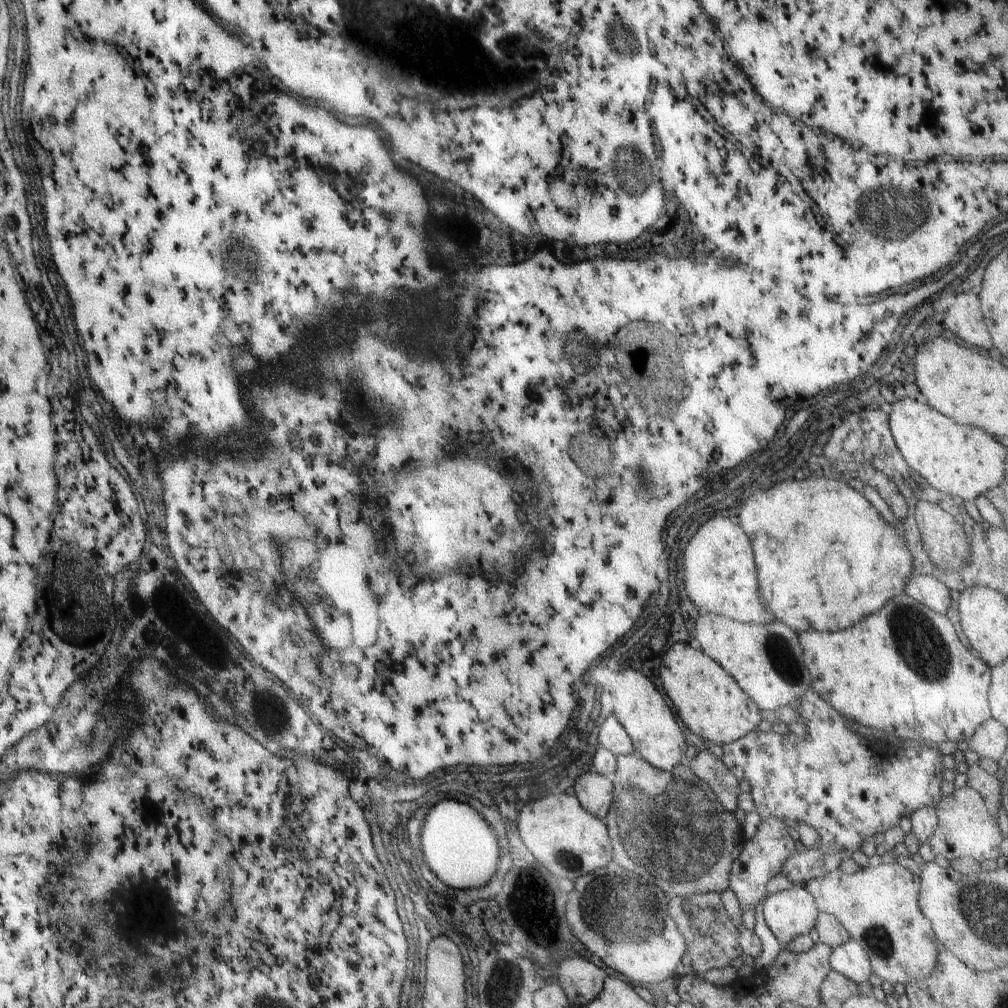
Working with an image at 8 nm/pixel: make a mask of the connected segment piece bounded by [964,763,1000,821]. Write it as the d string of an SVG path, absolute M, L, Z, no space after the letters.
M977 763L968 766L966 772L966 784L969 788L974 789L977 794L983 799L986 809L994 816L997 821L997 810L999 807L999 790L1000 782L994 775L985 772L979 768Z

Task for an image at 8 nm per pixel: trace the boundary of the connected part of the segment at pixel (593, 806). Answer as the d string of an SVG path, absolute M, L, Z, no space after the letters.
M585 772L574 780L570 792L590 815L598 819L602 820L611 806L612 782L607 776Z

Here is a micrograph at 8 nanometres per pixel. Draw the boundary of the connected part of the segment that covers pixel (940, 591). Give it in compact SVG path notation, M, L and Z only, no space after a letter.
M911 573L902 592L932 611L945 614L949 606L949 589L931 575Z

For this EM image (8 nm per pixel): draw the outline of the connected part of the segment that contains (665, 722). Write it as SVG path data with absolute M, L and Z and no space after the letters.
M619 672L619 678L611 688L611 698L613 698L613 716L631 740L632 753L635 757L664 771L671 770L677 763L684 761L683 752L687 746L675 716L669 706L665 705L661 694L655 690L655 686L643 674Z

